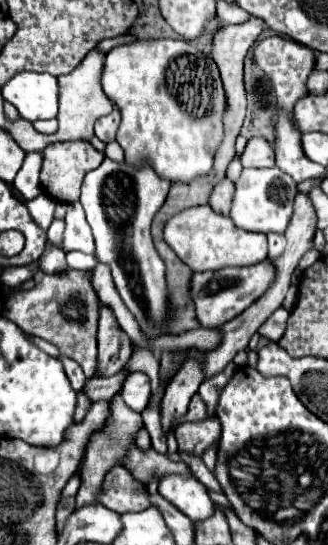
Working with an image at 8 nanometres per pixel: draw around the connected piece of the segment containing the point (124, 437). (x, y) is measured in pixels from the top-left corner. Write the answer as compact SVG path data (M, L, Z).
M118 393L112 401L110 401L110 419L106 423L106 429L102 433L94 433L88 445L88 453L86 453L86 461L82 465L82 487L76 495L76 507L88 505L88 503L96 503L96 495L102 489L102 477L106 475L106 469L110 469L110 465L120 463L120 459L126 455L126 449L130 447L130 443L134 443L136 431L142 425L142 417L140 413L134 413L132 409L128 409L128 405L122 401L122 395Z

